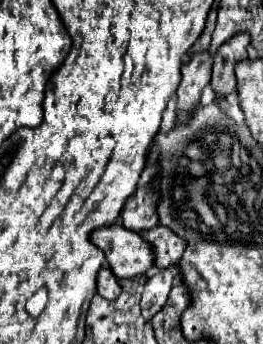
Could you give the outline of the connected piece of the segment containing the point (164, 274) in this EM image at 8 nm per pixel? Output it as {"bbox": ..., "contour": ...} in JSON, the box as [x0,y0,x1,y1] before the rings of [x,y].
{"bbox":[141,270,173,320],"contour":[[[157,270],[149,276],[143,290],[143,298],[141,298],[141,312],[145,320],[151,320],[151,316],[161,310],[171,288],[173,288],[171,270]]]}

